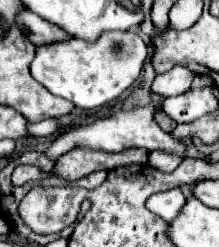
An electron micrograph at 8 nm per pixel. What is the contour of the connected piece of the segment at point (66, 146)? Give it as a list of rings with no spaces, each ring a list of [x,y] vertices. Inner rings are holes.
[[[147,105],[147,107],[139,107],[135,111],[119,111],[111,117],[107,117],[107,119],[97,119],[91,125],[83,125],[83,127],[65,131],[55,139],[55,143],[45,151],[45,155],[49,159],[57,159],[59,155],[63,155],[63,153],[67,153],[75,147],[95,147],[95,149],[103,149],[103,151],[123,151],[123,149],[129,149],[129,147],[145,147],[147,151],[161,149],[161,151],[185,157],[185,149],[187,149],[185,141],[175,139],[171,133],[165,133],[155,123],[153,113],[155,111],[151,111],[151,105]]]

